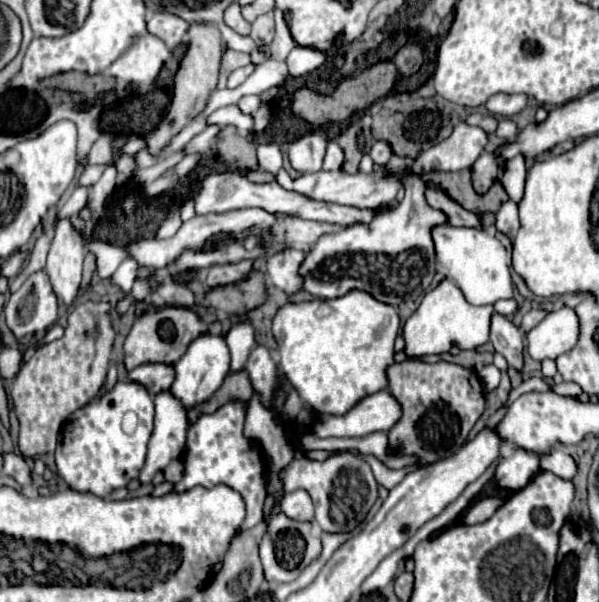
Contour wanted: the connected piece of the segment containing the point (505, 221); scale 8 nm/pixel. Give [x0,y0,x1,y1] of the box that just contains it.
[497,200,517,234]

